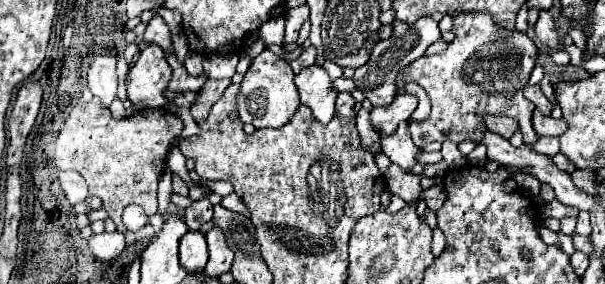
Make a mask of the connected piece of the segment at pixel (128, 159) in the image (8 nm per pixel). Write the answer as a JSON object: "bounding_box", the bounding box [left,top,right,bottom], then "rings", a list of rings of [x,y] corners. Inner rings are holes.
{"bounding_box":[55,102,183,246],"rings":[[[79,102],[65,126],[61,128],[55,142],[55,164],[59,170],[77,170],[89,184],[89,194],[103,200],[103,210],[117,224],[117,230],[125,234],[127,246],[137,242],[147,242],[153,238],[151,224],[145,224],[139,232],[125,230],[121,222],[123,208],[127,204],[139,204],[147,216],[157,212],[157,182],[165,168],[165,154],[175,136],[181,136],[183,120],[173,116],[165,108],[135,112],[127,118],[113,118],[109,108],[103,108],[101,102]],[[85,166],[85,174],[79,170]]]}

